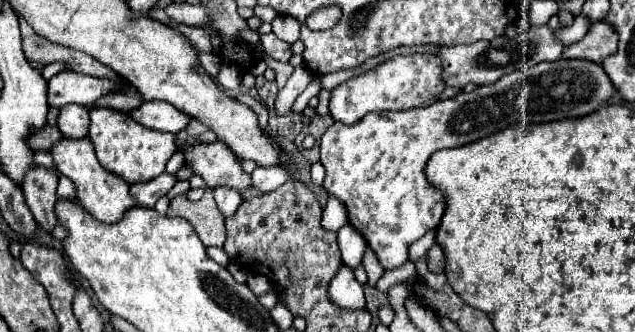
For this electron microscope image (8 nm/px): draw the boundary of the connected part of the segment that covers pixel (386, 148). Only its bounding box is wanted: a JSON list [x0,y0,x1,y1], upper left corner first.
[321,59,613,271]

